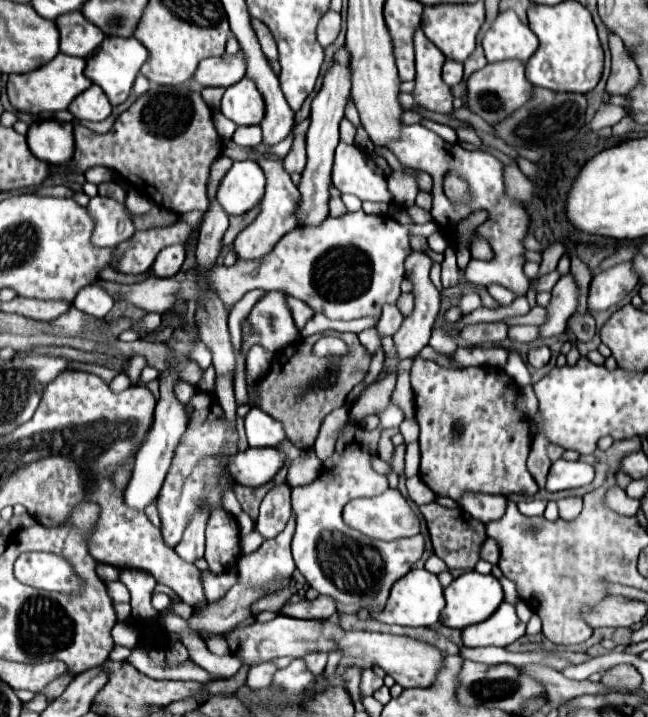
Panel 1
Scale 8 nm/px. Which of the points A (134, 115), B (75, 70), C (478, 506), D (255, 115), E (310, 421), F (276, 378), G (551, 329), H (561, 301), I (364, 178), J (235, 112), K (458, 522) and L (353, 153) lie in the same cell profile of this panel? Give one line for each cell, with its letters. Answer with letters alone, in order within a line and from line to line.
A
B
C
D J
E F
G H
I L
K

